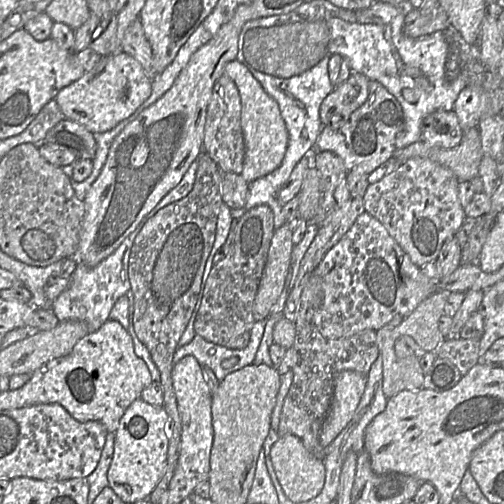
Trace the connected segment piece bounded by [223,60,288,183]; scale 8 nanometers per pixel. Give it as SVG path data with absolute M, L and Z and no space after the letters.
M237 60L228 62L223 74L235 83L241 99L241 128L245 142L241 176L250 183L279 167L286 152L288 135L276 101L265 92L245 65Z

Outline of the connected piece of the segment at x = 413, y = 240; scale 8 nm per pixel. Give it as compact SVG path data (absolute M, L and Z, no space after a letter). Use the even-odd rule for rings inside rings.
M412 158L392 172L377 176L363 195L365 211L379 220L419 268L438 258L443 244L454 237L463 225L466 216L458 197L459 180L448 168L426 158Z

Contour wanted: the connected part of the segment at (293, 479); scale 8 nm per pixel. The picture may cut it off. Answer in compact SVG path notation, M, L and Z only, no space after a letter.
M285 435L273 445L269 455L278 482L286 497L293 503L303 503L315 498L325 483L325 466L320 458L310 454L299 438Z

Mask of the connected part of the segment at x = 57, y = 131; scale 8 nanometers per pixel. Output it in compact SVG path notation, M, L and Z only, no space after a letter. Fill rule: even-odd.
M66 118L48 131L44 142L69 149L77 160L94 159L97 148L95 135L91 131Z

